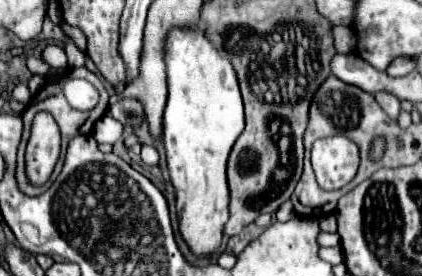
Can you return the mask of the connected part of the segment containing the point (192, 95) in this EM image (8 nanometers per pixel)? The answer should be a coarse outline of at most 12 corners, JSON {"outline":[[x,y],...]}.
{"outline":[[166,40],[164,146],[178,228],[214,254],[244,130],[230,60]]}

